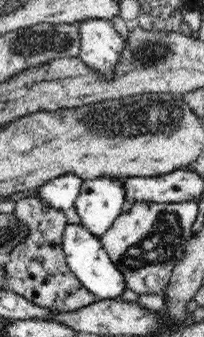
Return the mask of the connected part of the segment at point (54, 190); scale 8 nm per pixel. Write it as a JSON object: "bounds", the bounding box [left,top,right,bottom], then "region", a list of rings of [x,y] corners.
{"bounds":[31,175,83,213],"region":[[[76,175],[55,177],[37,187],[34,190],[35,195],[31,196],[36,196],[46,206],[66,213],[67,209],[74,207],[82,183],[83,181]]]}

